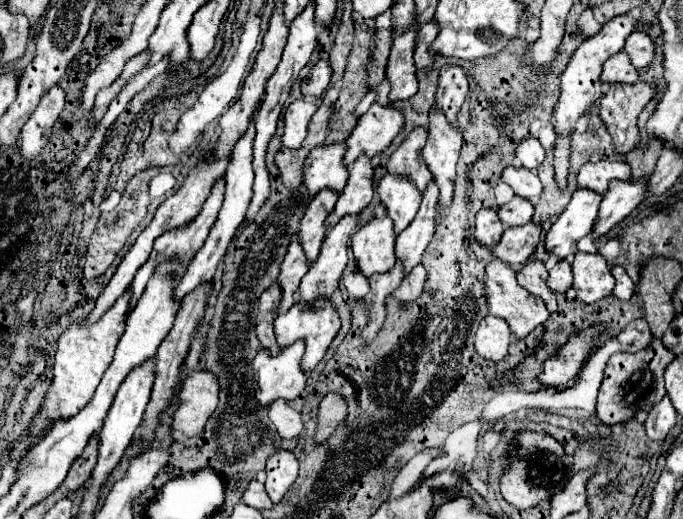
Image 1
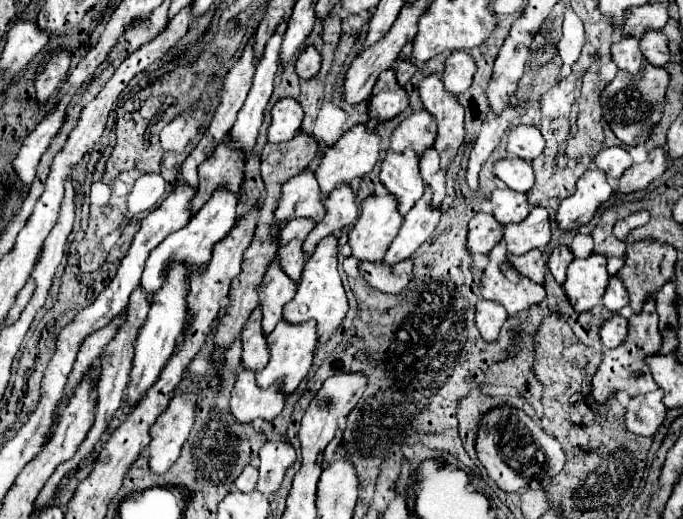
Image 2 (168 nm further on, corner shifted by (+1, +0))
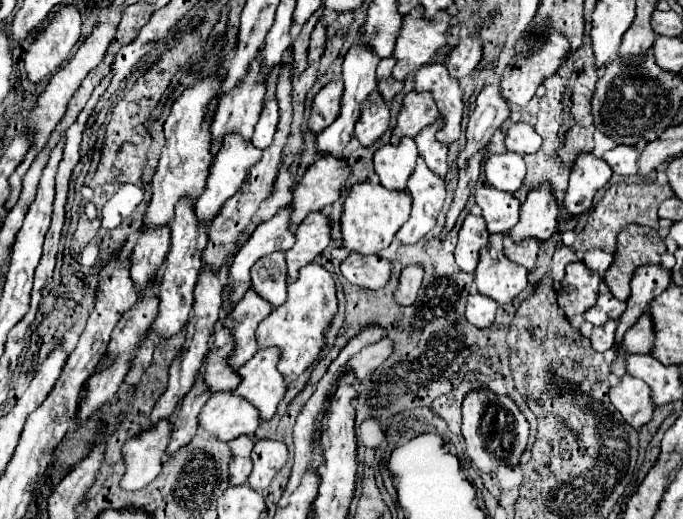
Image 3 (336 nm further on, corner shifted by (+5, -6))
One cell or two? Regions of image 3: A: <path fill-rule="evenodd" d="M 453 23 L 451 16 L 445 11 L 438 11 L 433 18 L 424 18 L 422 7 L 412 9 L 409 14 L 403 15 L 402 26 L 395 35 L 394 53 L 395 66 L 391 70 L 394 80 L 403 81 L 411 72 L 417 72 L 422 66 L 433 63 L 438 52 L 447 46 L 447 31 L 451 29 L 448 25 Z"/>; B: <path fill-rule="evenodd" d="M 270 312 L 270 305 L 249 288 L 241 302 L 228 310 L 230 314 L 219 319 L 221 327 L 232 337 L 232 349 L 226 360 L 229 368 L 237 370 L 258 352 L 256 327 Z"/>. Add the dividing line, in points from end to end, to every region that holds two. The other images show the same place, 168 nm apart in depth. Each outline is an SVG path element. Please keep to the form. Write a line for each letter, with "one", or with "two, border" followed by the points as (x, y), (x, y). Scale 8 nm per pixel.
A: one
B: one

